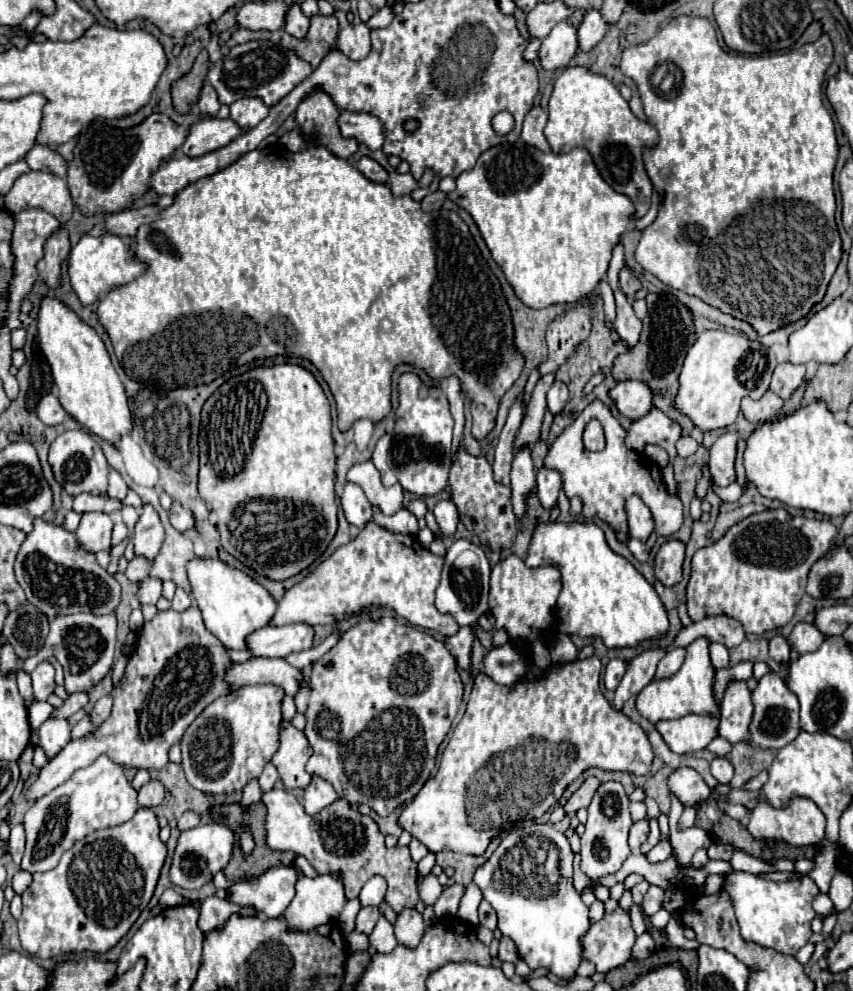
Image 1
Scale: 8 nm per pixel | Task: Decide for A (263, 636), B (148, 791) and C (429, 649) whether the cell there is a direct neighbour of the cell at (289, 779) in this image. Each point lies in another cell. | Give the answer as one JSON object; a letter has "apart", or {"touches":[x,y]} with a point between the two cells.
{"A":"apart","B":"apart","C":{"touches":[310,753]}}

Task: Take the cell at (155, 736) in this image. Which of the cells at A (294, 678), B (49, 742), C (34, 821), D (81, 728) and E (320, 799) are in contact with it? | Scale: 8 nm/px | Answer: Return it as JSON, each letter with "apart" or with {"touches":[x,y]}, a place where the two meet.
{"A":{"touches":[226,679]},"B":{"touches":[59,750]},"C":{"touches":[78,769]},"D":{"touches":[85,734]},"E":"apart"}

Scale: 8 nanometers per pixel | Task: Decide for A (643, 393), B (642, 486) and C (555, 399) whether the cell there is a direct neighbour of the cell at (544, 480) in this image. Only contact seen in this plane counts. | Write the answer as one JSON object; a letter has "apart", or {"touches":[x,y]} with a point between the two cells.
{"A":"apart","B":{"touches":[556,471]},"C":"apart"}

